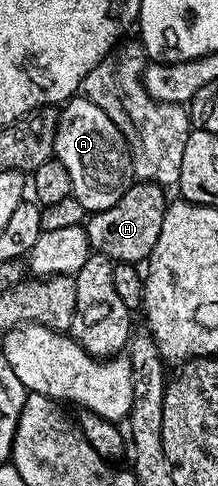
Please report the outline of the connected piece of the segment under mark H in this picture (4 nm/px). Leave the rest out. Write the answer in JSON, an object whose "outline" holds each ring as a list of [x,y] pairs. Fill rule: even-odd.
{"outline":[[[136,181],[129,184],[126,193],[110,207],[93,212],[85,222],[89,248],[117,263],[145,262],[151,255],[165,220],[168,196],[158,183]]]}

